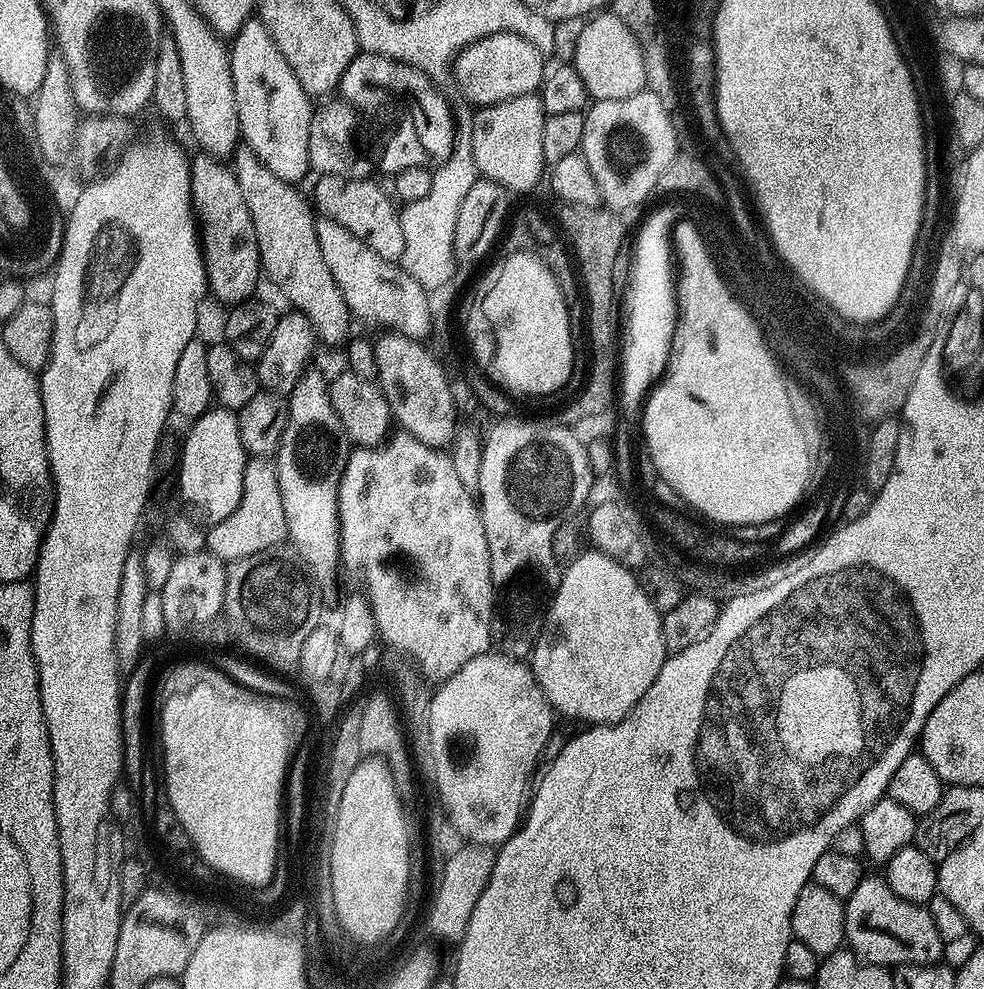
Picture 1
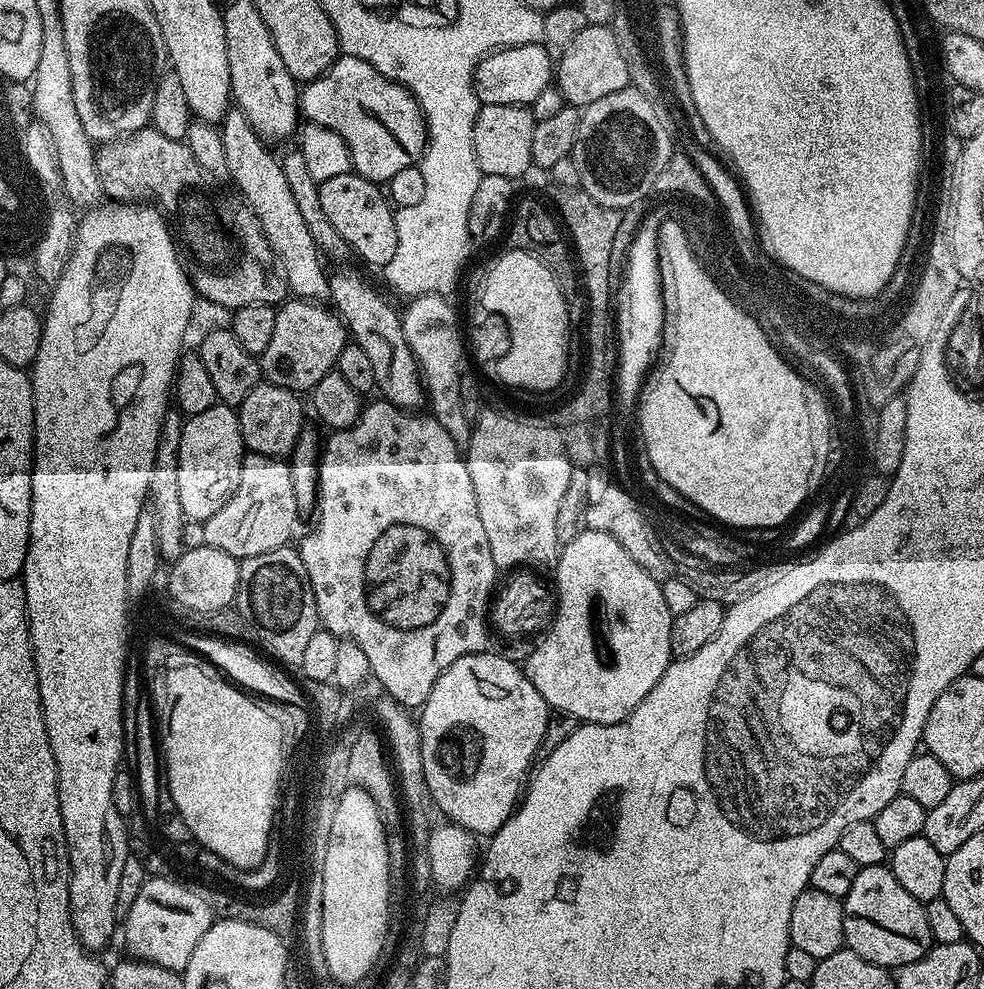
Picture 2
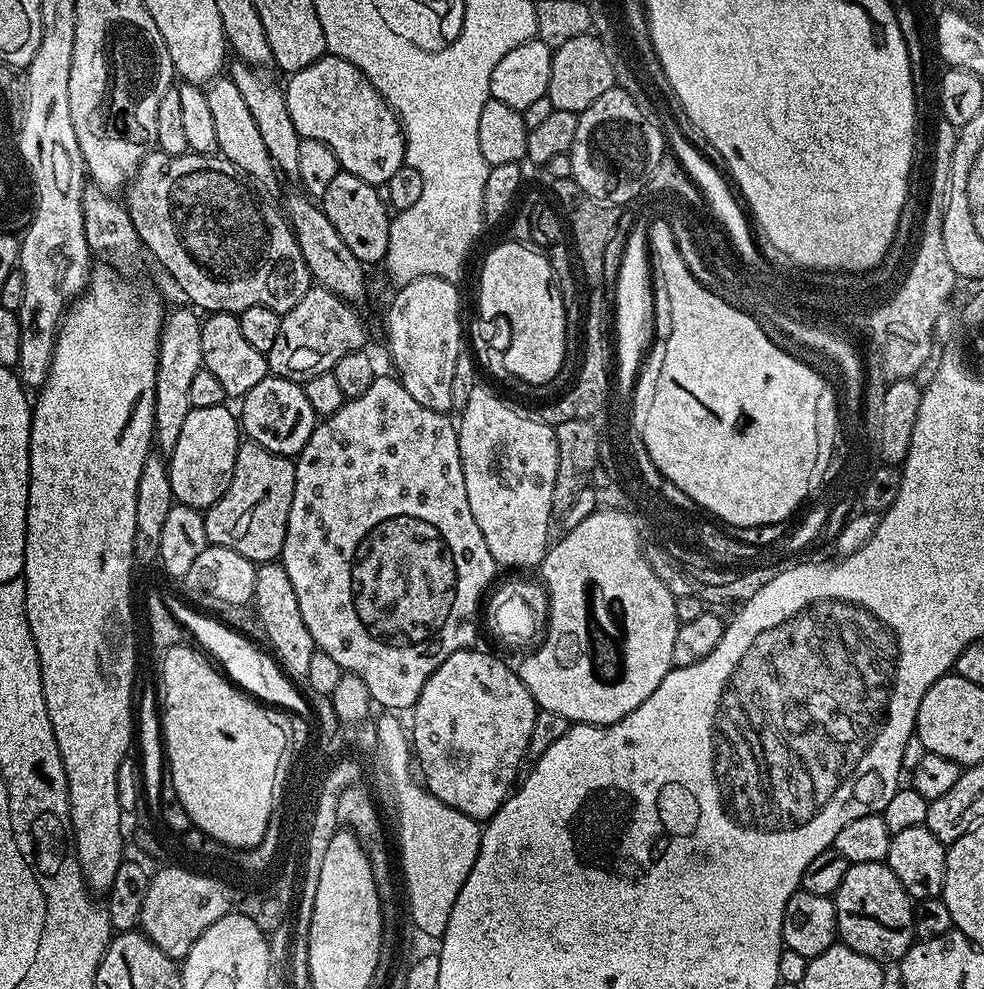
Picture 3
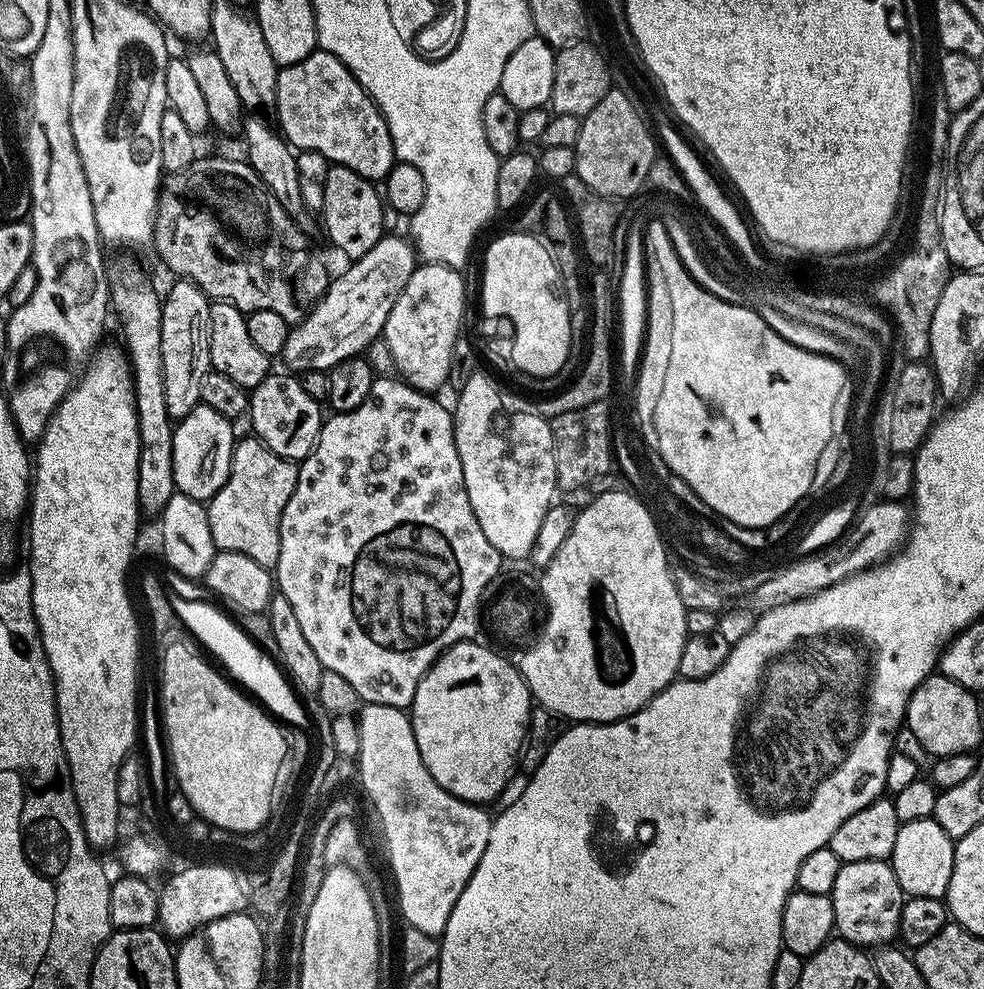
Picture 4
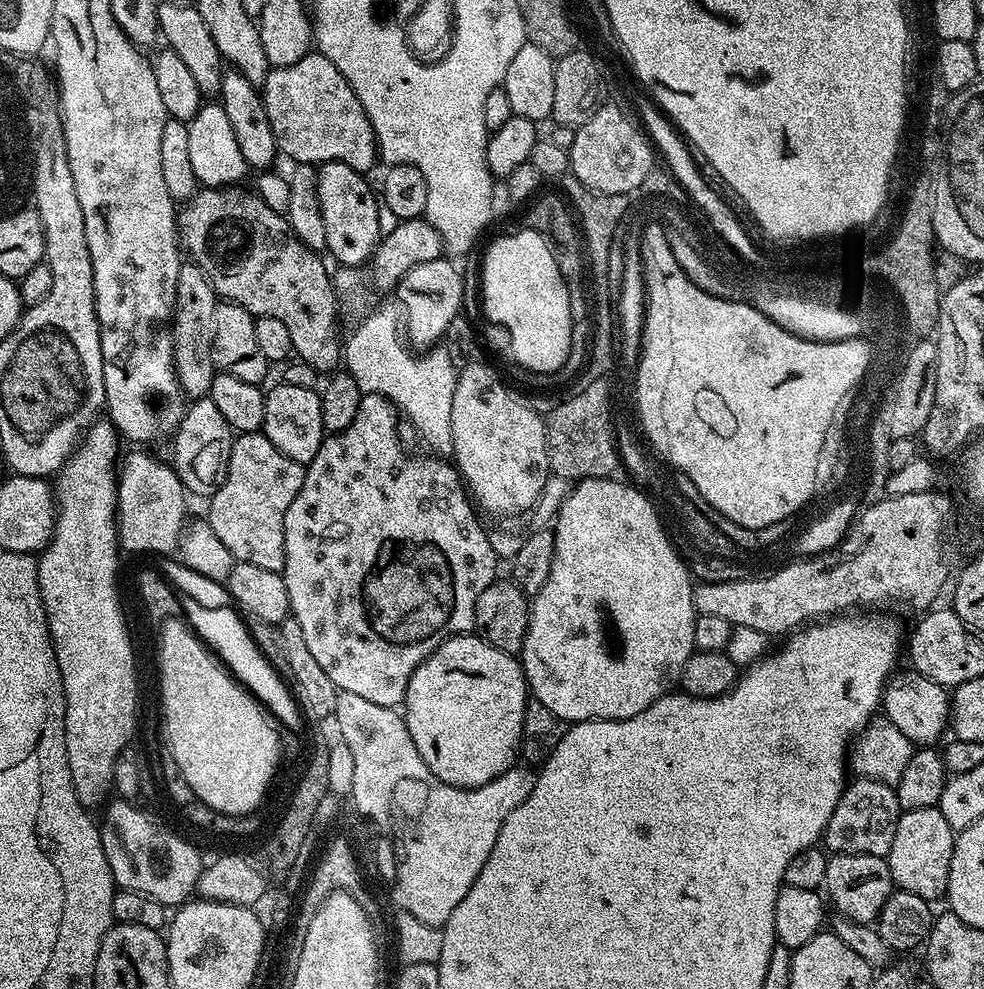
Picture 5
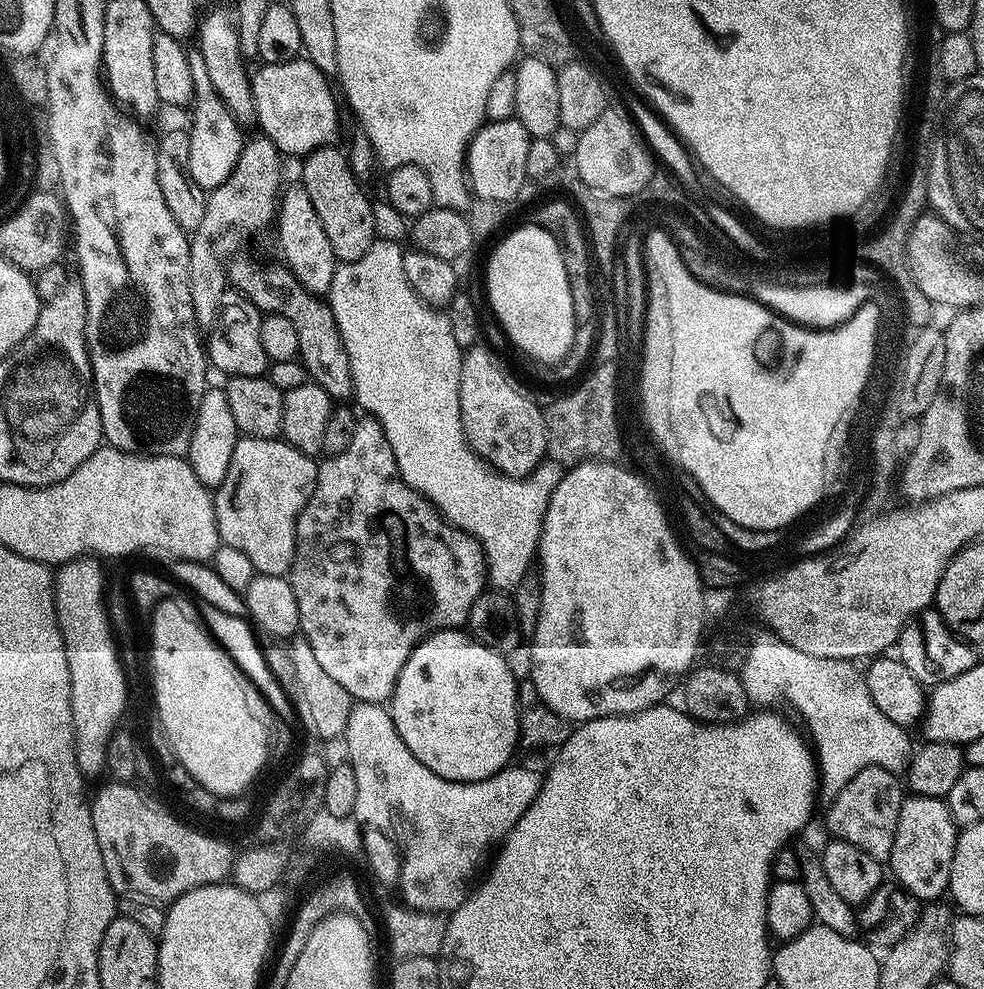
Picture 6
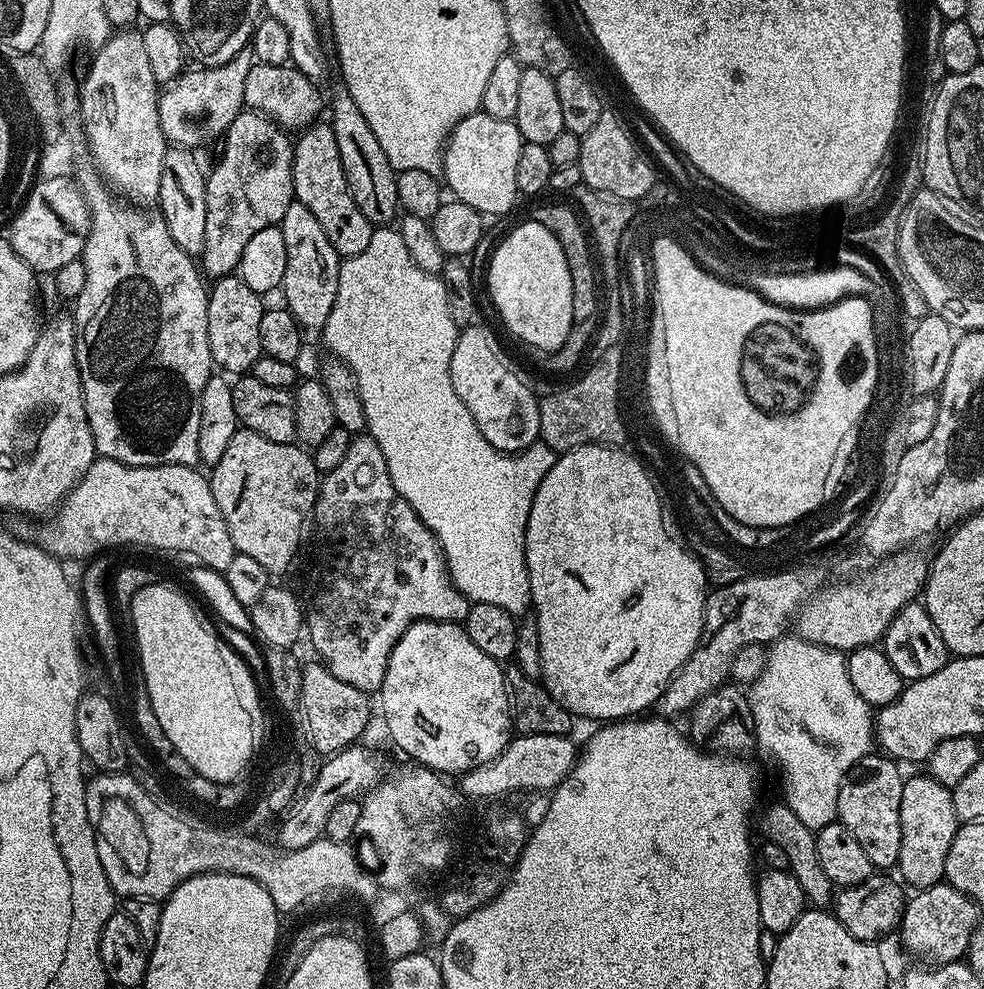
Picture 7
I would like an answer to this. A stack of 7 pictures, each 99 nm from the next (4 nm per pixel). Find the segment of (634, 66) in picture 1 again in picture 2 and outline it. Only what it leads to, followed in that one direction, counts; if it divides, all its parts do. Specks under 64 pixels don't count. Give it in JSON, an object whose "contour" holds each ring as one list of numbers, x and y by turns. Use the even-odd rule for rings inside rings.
{"contour":[[589,24,566,46,560,60,554,64,554,84,564,95,565,105,584,109,590,102,598,102,598,98,606,98,606,94,614,94,618,90,629,87,625,59,618,50,618,39,611,27,603,24]]}

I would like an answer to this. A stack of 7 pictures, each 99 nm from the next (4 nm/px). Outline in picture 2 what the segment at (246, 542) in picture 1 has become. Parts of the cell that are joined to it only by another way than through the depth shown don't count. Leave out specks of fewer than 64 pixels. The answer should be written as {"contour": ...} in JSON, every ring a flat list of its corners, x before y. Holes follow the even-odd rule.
{"contour":[[257,452,245,455,242,462,242,474,238,474,238,490,230,494,226,506,214,514,214,518,203,521,203,543,214,546,214,550,226,550,235,560,243,561,254,558,254,554,267,554,270,550,289,547,292,535,295,537,296,519,302,516,294,498,294,482,290,478,291,463,287,459,275,456,263,456]]}

